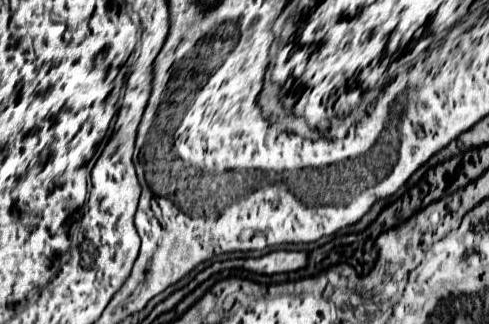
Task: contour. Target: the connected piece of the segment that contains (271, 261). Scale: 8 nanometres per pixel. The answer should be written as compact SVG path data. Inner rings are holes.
M270 251L258 259L242 261L242 269L262 273L262 275L276 275L276 273L290 273L304 269L308 263L308 255L302 251Z

